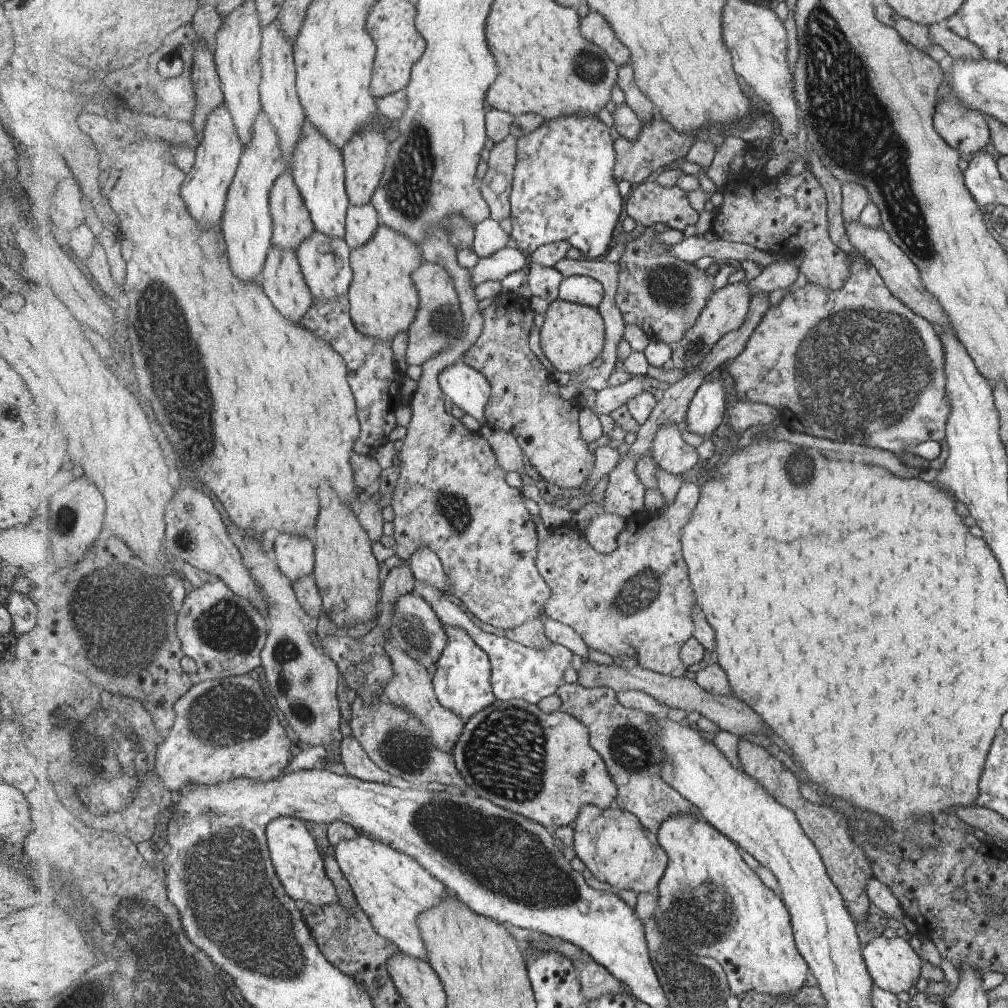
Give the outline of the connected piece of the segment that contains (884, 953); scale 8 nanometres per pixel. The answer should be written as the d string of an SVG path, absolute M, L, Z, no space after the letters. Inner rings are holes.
M878 936L864 946L864 957L874 984L894 995L907 992L921 972L921 958L902 937Z

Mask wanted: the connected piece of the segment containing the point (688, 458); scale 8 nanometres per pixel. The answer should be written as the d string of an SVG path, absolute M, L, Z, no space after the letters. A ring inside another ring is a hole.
M665 424L656 434L651 452L661 469L685 476L685 472L695 468L702 460L697 448L687 444L678 430L675 424Z

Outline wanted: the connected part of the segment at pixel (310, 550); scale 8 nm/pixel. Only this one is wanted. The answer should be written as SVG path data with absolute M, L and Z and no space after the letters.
M283 532L274 543L273 554L277 558L277 566L294 584L297 580L314 574L316 567L316 543L309 538L289 536Z

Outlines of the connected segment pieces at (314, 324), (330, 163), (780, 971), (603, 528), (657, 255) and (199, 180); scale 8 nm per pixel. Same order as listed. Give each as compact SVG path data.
M348 294L329 302L316 300L313 308L303 316L303 322L307 330L311 330L317 338L327 340L345 358L351 388L356 398L357 416L361 422L361 434L359 442L355 444L355 452L375 456L397 427L396 412L403 403L399 369L391 350L393 340L381 341L359 332L351 316Z
M309 118L305 120L301 132L303 138L293 152L294 180L311 212L316 230L331 238L346 238L346 216L350 208L350 197L346 190L346 164L342 149L331 144Z
M695 811L693 814L675 814L661 824L659 842L670 856L670 866L657 889L658 904L654 915L661 932L683 948L719 961L728 976L731 995L741 996L753 990L776 998L797 994L812 982L808 962L799 952L791 913L782 897L777 896L739 854L737 843L719 832Z
M599 514L591 520L586 530L586 537L591 546L601 554L613 554L617 550L617 538L627 528L626 518L617 514Z
M653 227L638 228L633 234L633 239L625 244L625 250L653 250L651 256L641 256L641 252L633 254L627 258L624 254L619 259L618 265L621 267L618 279L618 295L615 297L621 316L625 324L637 324L650 336L653 341L665 342L674 347L677 342L681 342L687 332L699 322L699 316L707 308L707 303L712 297L713 280L715 276L707 275L706 270L699 269L695 264L685 262L681 258L675 258L673 254L667 254L671 245L649 244L649 240L639 240L638 238L655 238L659 234Z
M221 104L207 118L203 140L198 142L194 148L194 163L185 176L185 182L183 182L183 202L189 208L189 214L199 224L209 227L222 224L227 196L238 172L243 152L244 144L239 136L237 126L235 126L234 116L227 110L227 104Z

